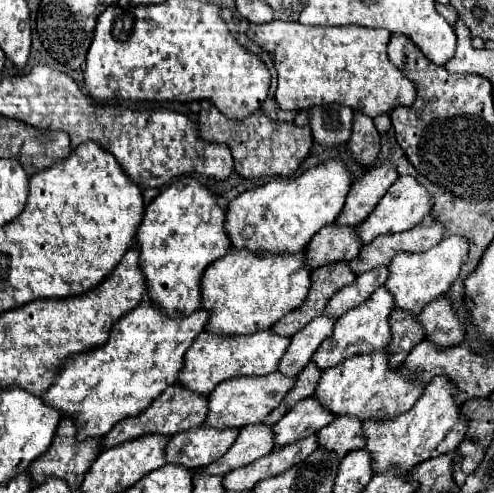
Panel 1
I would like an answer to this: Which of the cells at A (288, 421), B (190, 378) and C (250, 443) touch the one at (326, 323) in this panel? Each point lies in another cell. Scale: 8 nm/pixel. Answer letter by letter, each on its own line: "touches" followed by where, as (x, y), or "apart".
A: apart
B: touches (283, 353)
C: apart

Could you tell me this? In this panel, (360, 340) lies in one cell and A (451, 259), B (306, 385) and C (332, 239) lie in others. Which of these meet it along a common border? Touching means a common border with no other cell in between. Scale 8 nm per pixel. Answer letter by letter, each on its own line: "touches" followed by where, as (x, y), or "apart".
A: touches (392, 293)
B: touches (316, 364)
C: apart

